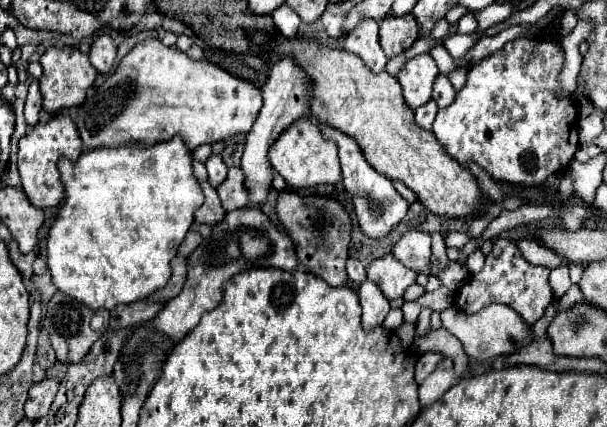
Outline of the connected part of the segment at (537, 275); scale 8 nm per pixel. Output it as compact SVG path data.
M496 239L492 251L486 255L486 265L482 267L482 271L470 275L464 285L454 293L454 305L464 313L478 313L486 305L502 303L512 307L526 323L532 325L544 315L546 307L554 299L552 287L548 285L548 275L550 269L528 263L514 241Z

